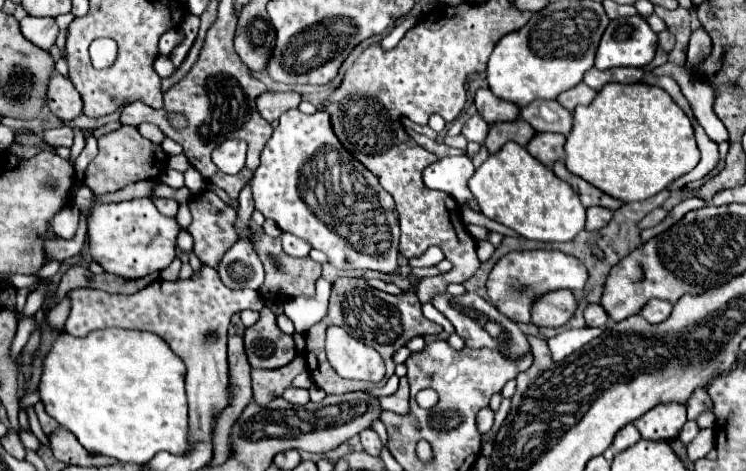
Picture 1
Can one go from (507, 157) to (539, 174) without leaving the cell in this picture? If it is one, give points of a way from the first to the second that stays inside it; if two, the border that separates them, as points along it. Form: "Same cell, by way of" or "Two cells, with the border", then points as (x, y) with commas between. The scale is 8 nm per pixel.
Same cell, by way of (526, 167), (539, 173)

